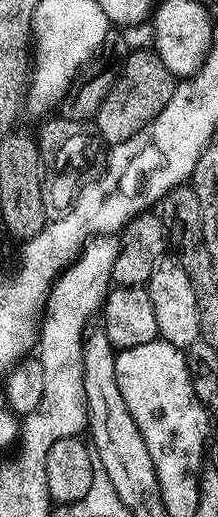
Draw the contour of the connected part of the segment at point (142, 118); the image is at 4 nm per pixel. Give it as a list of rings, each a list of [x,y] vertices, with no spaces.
[[[152,47],[138,48],[130,51],[125,65],[120,65],[117,81],[111,86],[107,98],[103,98],[103,106],[99,106],[95,117],[95,131],[106,145],[127,142],[127,138],[135,138],[143,126],[147,126],[171,102],[171,94],[177,89],[177,80],[163,66],[163,58]]]

